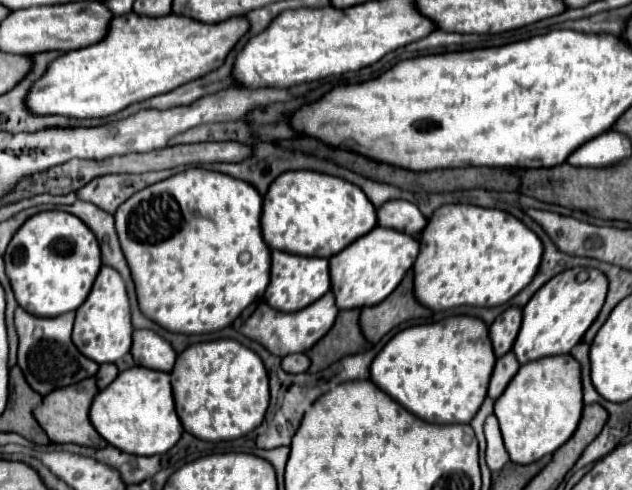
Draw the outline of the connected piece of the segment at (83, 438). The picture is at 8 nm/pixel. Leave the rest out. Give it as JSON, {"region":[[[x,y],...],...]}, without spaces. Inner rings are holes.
{"region":[[[85,378],[77,384],[57,388],[43,398],[43,402],[33,410],[33,416],[39,422],[39,426],[45,430],[45,434],[49,436],[51,442],[57,442],[57,444],[75,442],[75,444],[93,446],[93,448],[105,448],[107,442],[97,434],[93,424],[89,422],[89,408],[91,408],[91,402],[97,392],[99,392],[99,388],[95,384],[95,378]]]}

